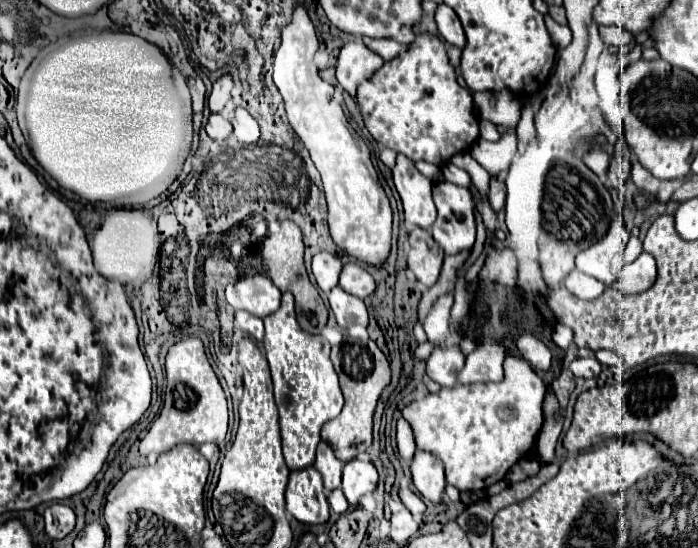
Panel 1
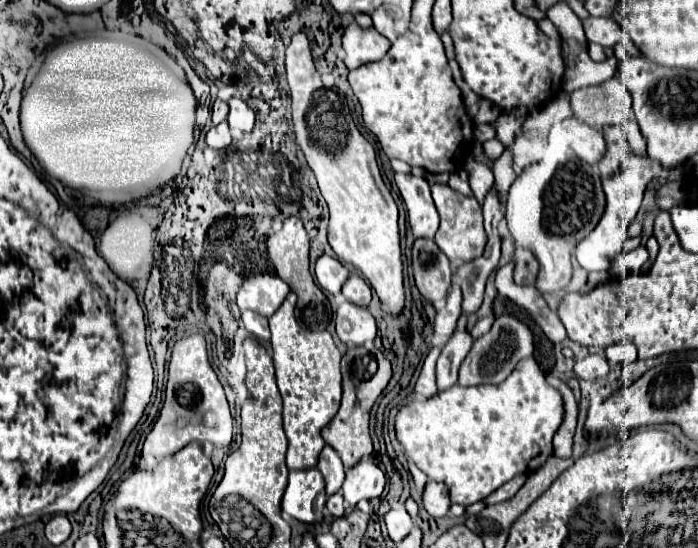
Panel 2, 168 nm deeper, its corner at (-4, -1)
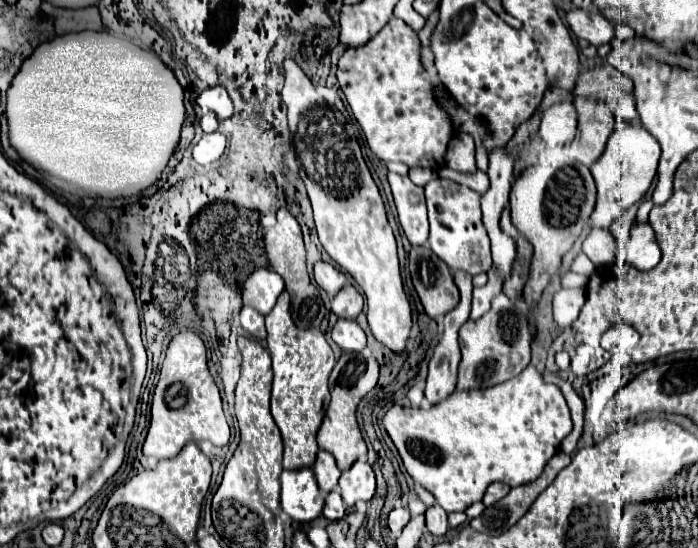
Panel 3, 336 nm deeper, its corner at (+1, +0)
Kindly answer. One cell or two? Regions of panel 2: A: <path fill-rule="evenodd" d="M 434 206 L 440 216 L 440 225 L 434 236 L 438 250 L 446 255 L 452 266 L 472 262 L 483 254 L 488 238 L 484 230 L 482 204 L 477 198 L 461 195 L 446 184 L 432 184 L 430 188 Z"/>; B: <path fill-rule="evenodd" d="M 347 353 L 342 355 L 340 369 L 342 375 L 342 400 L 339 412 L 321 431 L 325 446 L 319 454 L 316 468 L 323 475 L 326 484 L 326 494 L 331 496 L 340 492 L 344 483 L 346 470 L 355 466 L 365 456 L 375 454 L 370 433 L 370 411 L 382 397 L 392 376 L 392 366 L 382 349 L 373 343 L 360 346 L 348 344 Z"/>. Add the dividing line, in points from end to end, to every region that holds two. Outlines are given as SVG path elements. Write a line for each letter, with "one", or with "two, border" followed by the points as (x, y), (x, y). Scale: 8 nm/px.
A: one
B: two, border (325, 444), (328, 444), (338, 454), (342, 465), (346, 469)

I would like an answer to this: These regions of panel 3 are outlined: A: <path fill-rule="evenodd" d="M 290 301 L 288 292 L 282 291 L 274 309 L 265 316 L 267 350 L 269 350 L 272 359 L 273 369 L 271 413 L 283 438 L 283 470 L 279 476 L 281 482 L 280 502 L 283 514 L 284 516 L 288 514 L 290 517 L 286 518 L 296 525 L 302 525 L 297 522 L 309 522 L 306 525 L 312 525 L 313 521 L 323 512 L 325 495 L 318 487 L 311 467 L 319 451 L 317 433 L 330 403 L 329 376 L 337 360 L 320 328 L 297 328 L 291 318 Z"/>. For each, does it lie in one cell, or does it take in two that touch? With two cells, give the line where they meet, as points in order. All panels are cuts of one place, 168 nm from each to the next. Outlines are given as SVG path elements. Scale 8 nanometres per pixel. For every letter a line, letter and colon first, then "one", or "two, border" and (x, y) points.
A: two, border (310, 467), (296, 469), (283, 469)

